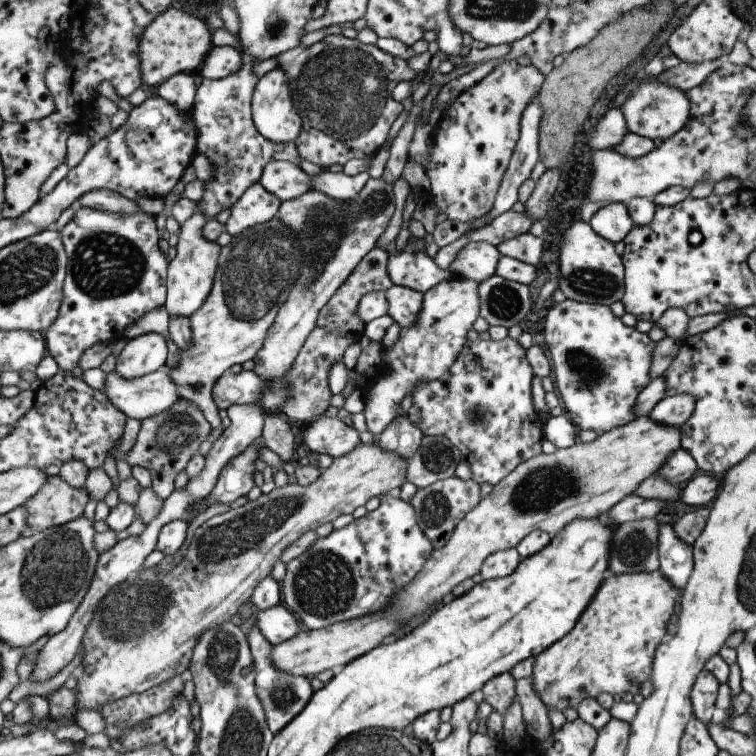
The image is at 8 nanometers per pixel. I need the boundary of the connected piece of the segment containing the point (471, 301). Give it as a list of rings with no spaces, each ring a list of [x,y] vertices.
[[[452,276],[435,284],[422,294],[418,319],[407,329],[399,331],[399,338],[391,348],[383,348],[383,360],[379,370],[362,379],[359,388],[365,396],[362,410],[369,434],[378,434],[397,416],[395,408],[405,394],[412,394],[421,381],[436,379],[451,366],[460,352],[467,330],[478,317],[478,283]]]

